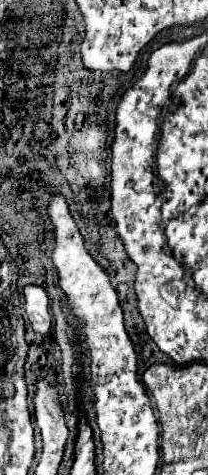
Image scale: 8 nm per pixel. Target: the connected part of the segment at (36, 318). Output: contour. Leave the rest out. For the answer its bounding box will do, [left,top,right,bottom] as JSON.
[23,285,51,331]

